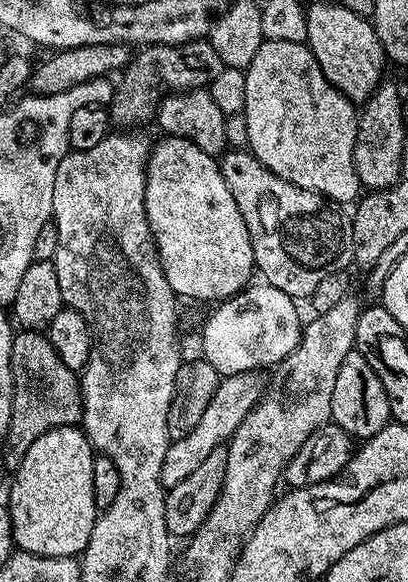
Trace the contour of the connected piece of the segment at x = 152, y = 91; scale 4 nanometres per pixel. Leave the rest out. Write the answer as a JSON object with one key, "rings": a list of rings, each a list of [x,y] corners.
{"rings":[[[193,39],[180,45],[152,44],[143,46],[127,63],[121,72],[120,80],[114,88],[114,98],[108,104],[111,120],[119,128],[130,129],[133,123],[142,123],[145,119],[155,118],[158,105],[167,95],[179,91],[192,91],[209,88],[212,77],[220,73],[223,63],[206,39]]]}

